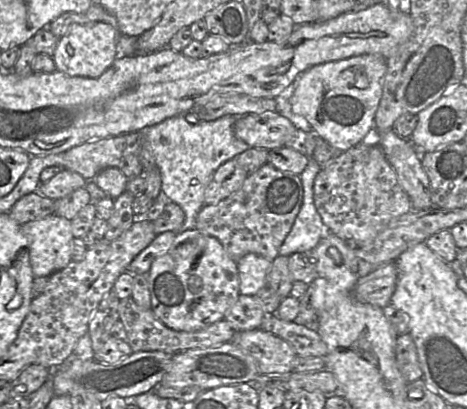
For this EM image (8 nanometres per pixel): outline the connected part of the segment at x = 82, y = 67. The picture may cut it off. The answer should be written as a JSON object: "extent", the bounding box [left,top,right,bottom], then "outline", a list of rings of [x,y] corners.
{"extent":[52,22,118,78],"outline":[[[106,22],[72,24],[63,37],[59,38],[52,55],[56,70],[69,76],[97,78],[102,75],[117,57],[118,30]]]}

